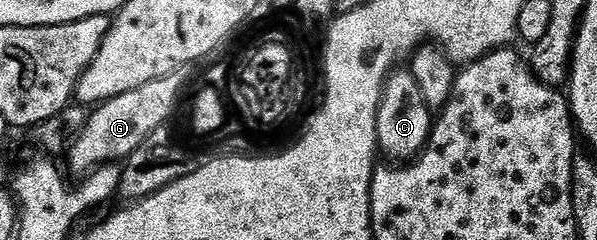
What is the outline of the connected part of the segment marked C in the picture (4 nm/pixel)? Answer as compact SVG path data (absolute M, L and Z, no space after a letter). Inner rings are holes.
M395 70L386 77L386 85L382 88L380 106L376 114L376 134L378 135L378 151L390 162L409 162L419 156L430 140L430 132L434 129L435 113L424 102L424 94L420 94L420 86L416 78L408 70Z

